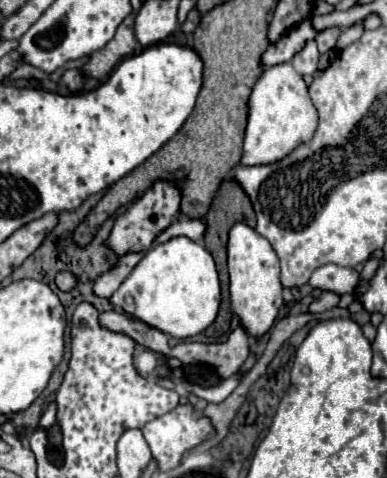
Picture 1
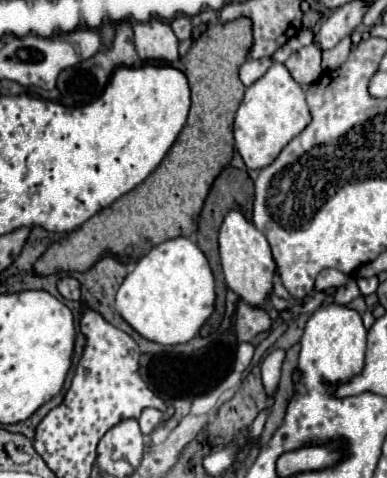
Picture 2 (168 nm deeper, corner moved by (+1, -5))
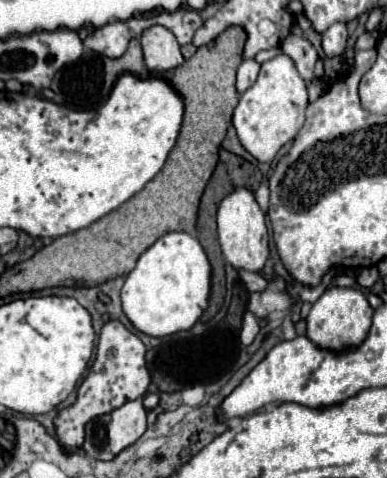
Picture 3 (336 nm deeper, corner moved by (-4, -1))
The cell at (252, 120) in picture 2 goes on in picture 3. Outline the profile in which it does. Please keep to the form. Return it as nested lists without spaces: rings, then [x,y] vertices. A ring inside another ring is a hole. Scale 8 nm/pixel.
[[[285,54],[275,56],[261,64],[259,78],[255,84],[241,94],[239,104],[233,112],[233,126],[243,148],[257,158],[259,162],[271,162],[277,152],[295,138],[295,134],[305,124],[305,108],[307,108],[307,86],[299,76],[293,60]]]

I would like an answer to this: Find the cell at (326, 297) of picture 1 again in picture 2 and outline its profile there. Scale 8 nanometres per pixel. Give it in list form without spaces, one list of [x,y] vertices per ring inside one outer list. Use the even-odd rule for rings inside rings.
[[[350,278],[346,286],[340,286],[340,288],[336,290],[334,302],[348,304],[348,302],[352,302],[356,296],[360,296],[360,290],[358,290],[358,284],[356,284],[356,280],[354,280],[354,278]]]

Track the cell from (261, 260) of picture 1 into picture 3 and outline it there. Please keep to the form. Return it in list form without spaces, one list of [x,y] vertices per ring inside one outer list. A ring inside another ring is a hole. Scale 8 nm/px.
[[[237,188],[229,196],[225,196],[218,206],[216,222],[218,241],[225,262],[237,270],[261,272],[271,250],[265,214],[257,206],[253,192],[249,192],[247,188]]]

